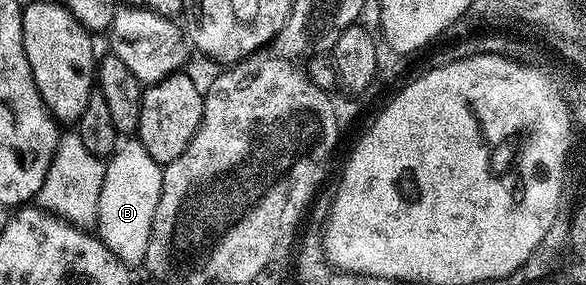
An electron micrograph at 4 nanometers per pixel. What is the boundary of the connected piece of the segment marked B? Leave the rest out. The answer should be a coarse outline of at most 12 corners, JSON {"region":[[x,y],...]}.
{"region":[[135,135],[106,158],[97,236],[142,266],[164,166]]}

